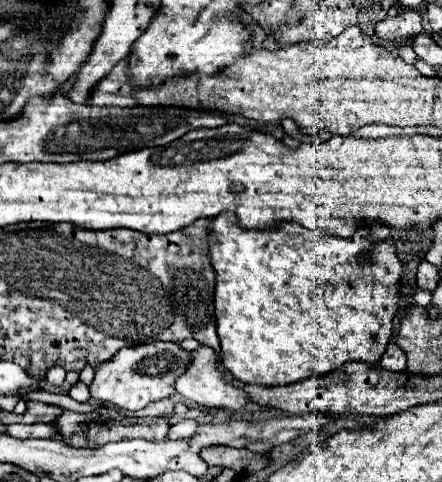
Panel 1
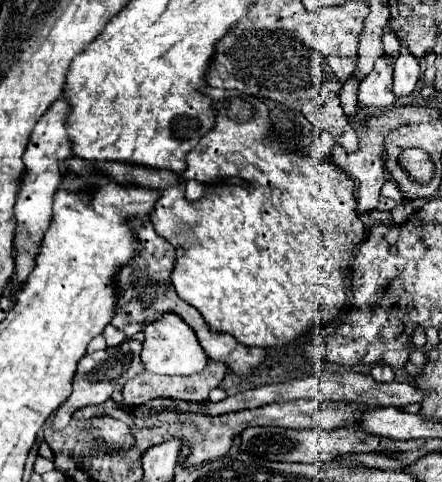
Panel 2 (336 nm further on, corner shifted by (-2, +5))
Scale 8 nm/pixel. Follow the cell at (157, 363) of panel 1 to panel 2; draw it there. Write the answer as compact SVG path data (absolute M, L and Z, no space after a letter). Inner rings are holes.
M129 340L129 342L123 342L121 350L117 354L109 354L107 350L99 350L99 352L91 352L91 354L85 354L81 360L79 360L79 366L77 366L77 372L73 376L73 392L71 396L63 402L63 406L57 410L55 418L49 422L49 426L53 430L63 430L67 424L69 424L69 418L75 410L83 408L83 406L91 406L91 404L101 404L105 400L111 398L111 394L115 390L121 390L125 380L127 378L133 378L137 376L143 366L139 362L139 354L141 354L141 342L135 342L135 340Z

